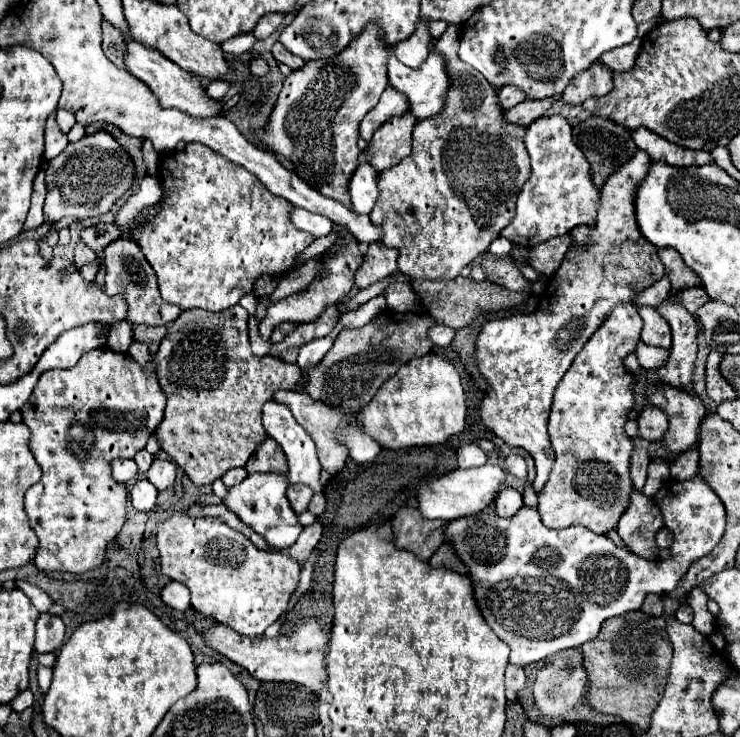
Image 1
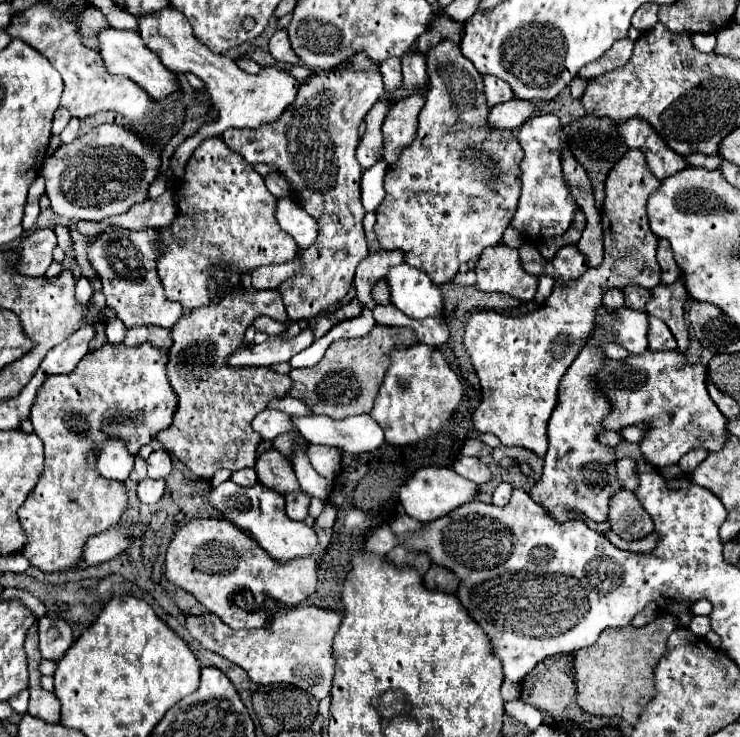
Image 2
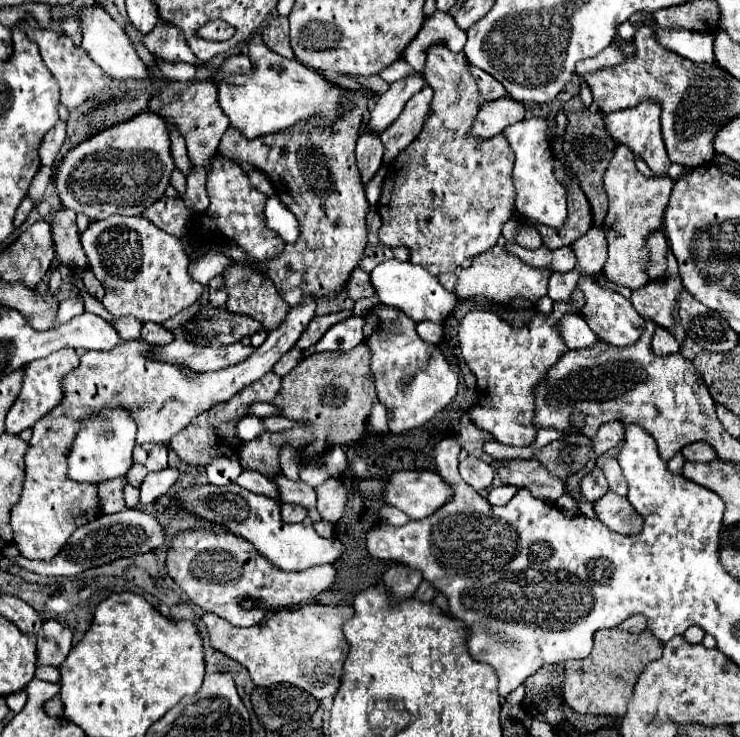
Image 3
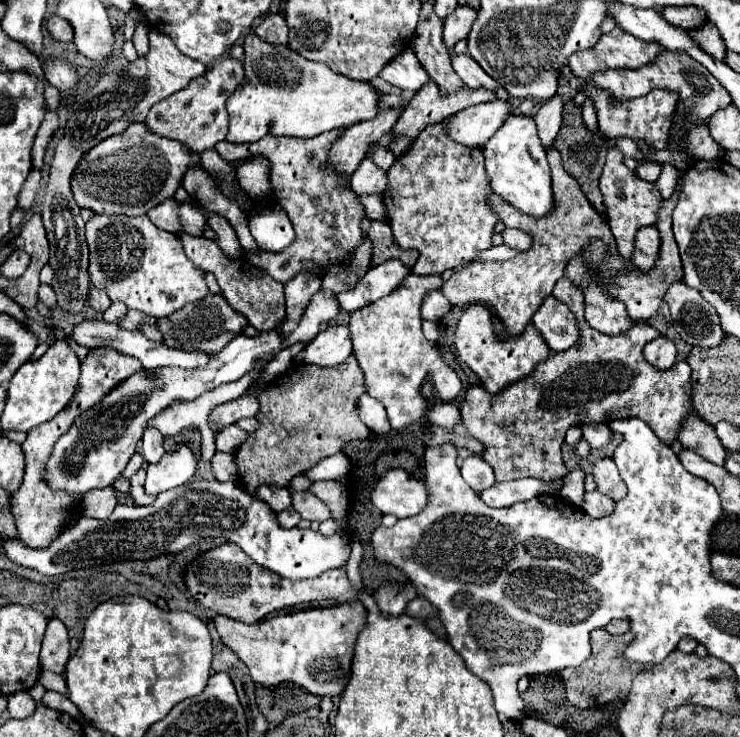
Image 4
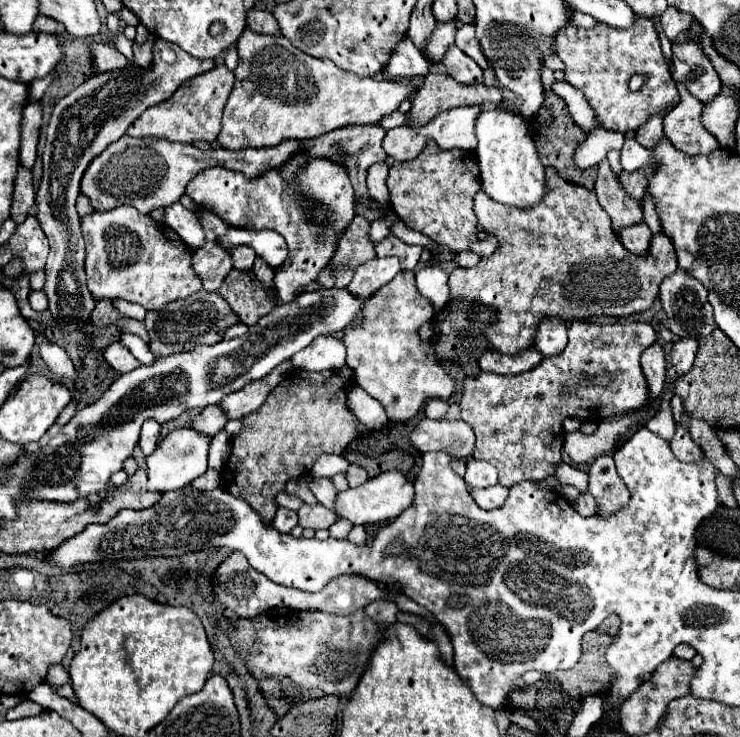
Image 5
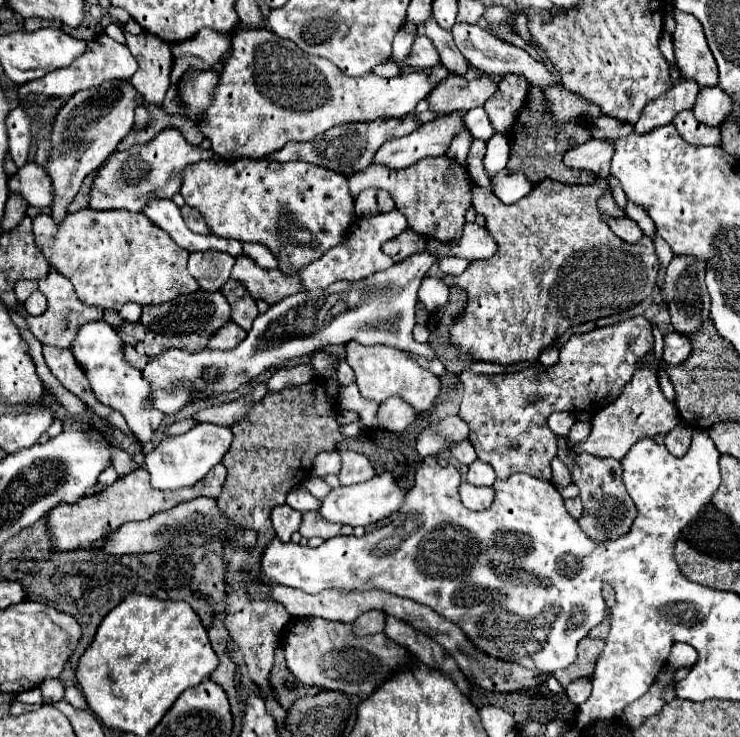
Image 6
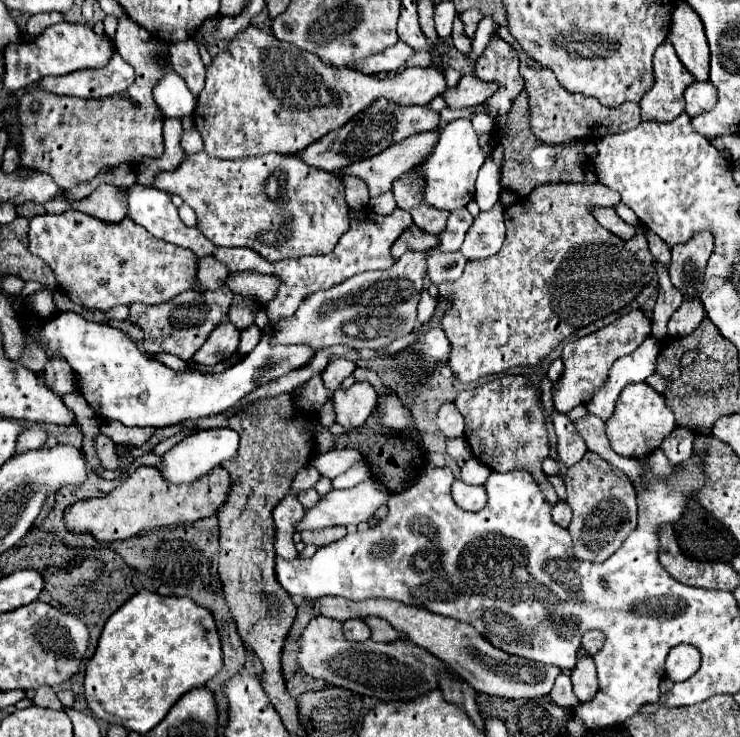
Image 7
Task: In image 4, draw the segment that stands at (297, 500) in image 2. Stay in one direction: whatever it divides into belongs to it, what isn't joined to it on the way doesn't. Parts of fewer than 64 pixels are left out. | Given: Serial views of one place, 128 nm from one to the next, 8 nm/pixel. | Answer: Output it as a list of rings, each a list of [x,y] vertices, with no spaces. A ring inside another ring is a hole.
[[[286,508],[278,514],[278,524],[284,528],[294,528],[300,522],[300,514],[294,508]]]

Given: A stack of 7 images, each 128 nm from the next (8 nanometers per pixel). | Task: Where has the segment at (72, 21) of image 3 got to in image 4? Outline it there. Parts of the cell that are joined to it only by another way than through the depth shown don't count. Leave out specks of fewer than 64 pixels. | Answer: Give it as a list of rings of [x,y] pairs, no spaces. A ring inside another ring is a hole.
[[[52,16],[52,18],[48,18],[46,26],[48,26],[48,32],[52,34],[52,38],[56,38],[60,42],[72,42],[74,32],[72,32],[72,26],[68,24],[68,20]]]

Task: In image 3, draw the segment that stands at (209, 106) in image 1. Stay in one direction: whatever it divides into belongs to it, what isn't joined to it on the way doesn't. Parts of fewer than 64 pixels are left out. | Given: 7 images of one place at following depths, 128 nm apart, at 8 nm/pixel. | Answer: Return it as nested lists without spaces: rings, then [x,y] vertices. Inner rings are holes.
[[[82,8],[78,10],[80,18],[82,18],[82,30],[84,30],[84,38],[82,38],[82,48],[88,52],[88,56],[112,78],[118,80],[136,80],[136,82],[148,82],[150,74],[146,70],[146,64],[140,60],[140,56],[136,54],[136,48],[130,40],[130,36],[124,32],[124,28],[110,18],[110,14],[102,8]]]

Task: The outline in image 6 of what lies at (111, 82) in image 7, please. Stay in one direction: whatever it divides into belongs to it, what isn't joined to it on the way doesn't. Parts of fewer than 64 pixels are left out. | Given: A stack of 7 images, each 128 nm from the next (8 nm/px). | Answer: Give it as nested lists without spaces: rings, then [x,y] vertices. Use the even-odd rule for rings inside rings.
[[[100,34],[94,40],[88,40],[88,48],[86,48],[84,56],[78,56],[74,60],[74,64],[70,64],[68,68],[52,70],[44,78],[32,80],[32,82],[20,86],[20,98],[24,100],[28,94],[48,94],[48,96],[58,96],[58,98],[70,98],[78,90],[100,86],[104,80],[128,80],[128,78],[132,78],[136,68],[138,68],[138,64],[124,44],[118,44],[108,34]]]

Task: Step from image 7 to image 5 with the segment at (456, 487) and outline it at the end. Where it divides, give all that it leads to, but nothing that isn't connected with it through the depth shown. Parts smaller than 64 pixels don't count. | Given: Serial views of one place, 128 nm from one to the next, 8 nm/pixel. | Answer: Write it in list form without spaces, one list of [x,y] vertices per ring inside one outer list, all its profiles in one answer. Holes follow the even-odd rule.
[[[496,484],[496,486],[490,486],[490,488],[482,488],[482,490],[470,490],[472,498],[476,500],[476,504],[484,510],[494,510],[494,508],[500,508],[504,504],[504,500],[508,498],[508,488]]]

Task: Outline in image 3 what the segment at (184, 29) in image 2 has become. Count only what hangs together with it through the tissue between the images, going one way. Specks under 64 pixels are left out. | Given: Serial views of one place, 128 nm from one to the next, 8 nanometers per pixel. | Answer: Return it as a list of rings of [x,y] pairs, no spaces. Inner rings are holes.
[[[158,20],[156,28],[144,36],[144,46],[164,62],[188,62],[196,68],[202,66],[202,60],[192,56],[188,42],[180,36],[180,28],[172,28],[172,24],[164,24]],[[255,35],[248,43],[248,56],[252,61],[252,73],[244,75],[224,74],[218,82],[218,104],[222,108],[222,112],[230,118],[230,126],[240,130],[246,138],[258,138],[264,134],[272,134],[284,128],[294,126],[300,120],[308,120],[312,116],[324,116],[322,124],[330,124],[338,114],[340,114],[340,98],[342,98],[342,90],[330,82],[326,82],[318,72],[310,70],[308,66],[300,64],[298,60],[288,60],[282,58],[278,54],[274,54],[263,42],[260,35]],[[174,168],[174,170],[172,170],[170,186],[174,186],[174,188],[178,190],[178,196],[184,194],[184,190],[186,190],[186,176],[184,176],[184,172],[182,172],[180,168]]]

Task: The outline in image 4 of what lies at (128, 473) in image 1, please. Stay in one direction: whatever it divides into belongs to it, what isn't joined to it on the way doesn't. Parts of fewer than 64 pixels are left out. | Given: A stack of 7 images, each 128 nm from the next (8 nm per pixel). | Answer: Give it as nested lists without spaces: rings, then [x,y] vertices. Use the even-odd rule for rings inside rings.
[[[318,292],[308,308],[302,314],[300,324],[296,330],[282,338],[278,330],[262,332],[258,338],[248,338],[244,334],[236,336],[224,350],[220,350],[214,360],[196,370],[184,370],[184,368],[158,368],[154,378],[146,378],[144,374],[134,374],[130,380],[122,382],[120,388],[114,388],[108,396],[104,396],[102,402],[94,404],[92,408],[84,410],[72,424],[72,428],[60,436],[60,440],[54,444],[52,456],[48,460],[46,470],[46,482],[50,488],[66,490],[70,494],[84,494],[94,488],[110,486],[126,468],[128,460],[136,452],[136,444],[142,438],[142,430],[150,418],[154,418],[160,410],[166,406],[178,402],[178,400],[192,400],[208,390],[218,388],[220,384],[234,382],[248,370],[252,370],[256,358],[270,360],[278,350],[292,346],[296,342],[312,342],[316,334],[322,330],[324,324],[336,318],[340,312],[340,304],[336,296],[324,298],[322,292]]]

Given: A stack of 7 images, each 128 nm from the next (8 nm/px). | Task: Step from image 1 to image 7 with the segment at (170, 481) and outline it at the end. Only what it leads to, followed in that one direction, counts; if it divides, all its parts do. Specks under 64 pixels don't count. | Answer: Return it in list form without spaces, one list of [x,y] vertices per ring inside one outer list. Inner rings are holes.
[[[58,312],[50,316],[44,322],[40,336],[46,348],[60,352],[68,360],[74,370],[78,390],[100,418],[120,420],[126,426],[152,428],[164,428],[224,412],[258,386],[308,364],[308,360],[316,354],[308,346],[272,346],[268,344],[268,336],[264,336],[244,360],[220,374],[204,376],[200,372],[174,372],[142,354],[118,328],[90,322],[76,312]]]

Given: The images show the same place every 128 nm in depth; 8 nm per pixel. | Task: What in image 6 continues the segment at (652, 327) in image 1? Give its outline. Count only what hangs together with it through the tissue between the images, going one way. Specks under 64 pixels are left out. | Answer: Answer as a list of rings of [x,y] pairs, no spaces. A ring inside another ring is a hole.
[[[652,366],[636,368],[632,382],[622,390],[620,398],[608,406],[604,406],[594,418],[592,418],[592,434],[588,440],[570,446],[574,454],[588,452],[592,456],[600,458],[614,458],[622,460],[624,454],[644,436],[656,436],[660,432],[668,434],[676,424],[680,422],[680,414],[676,412],[676,406],[666,400],[666,396],[660,390],[658,370]]]

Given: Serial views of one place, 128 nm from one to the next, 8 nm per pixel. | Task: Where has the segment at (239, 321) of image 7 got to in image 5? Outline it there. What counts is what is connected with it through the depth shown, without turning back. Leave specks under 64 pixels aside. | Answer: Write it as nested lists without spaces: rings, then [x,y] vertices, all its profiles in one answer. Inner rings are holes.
[[[232,268],[218,292],[246,326],[256,324],[260,316],[268,314],[280,302],[276,288],[266,288],[252,270]]]

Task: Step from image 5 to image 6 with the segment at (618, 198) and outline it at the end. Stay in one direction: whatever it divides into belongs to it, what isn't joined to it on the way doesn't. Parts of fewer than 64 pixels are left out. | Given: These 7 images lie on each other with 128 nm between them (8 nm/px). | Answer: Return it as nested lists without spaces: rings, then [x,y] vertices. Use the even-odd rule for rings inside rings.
[[[610,190],[600,196],[600,200],[598,200],[598,210],[604,212],[604,214],[608,214],[608,216],[612,216],[612,218],[622,218],[622,216],[626,216],[624,210],[616,204],[616,200],[614,200],[614,196],[612,196]]]

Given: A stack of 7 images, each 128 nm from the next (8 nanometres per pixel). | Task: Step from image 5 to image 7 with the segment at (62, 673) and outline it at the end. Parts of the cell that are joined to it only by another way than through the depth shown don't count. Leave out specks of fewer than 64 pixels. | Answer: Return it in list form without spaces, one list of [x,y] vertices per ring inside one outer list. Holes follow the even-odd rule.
[[[40,686],[36,690],[36,696],[34,696],[34,704],[36,706],[42,706],[42,708],[52,708],[52,710],[62,710],[62,702],[58,700],[56,692],[50,688],[50,686]]]

